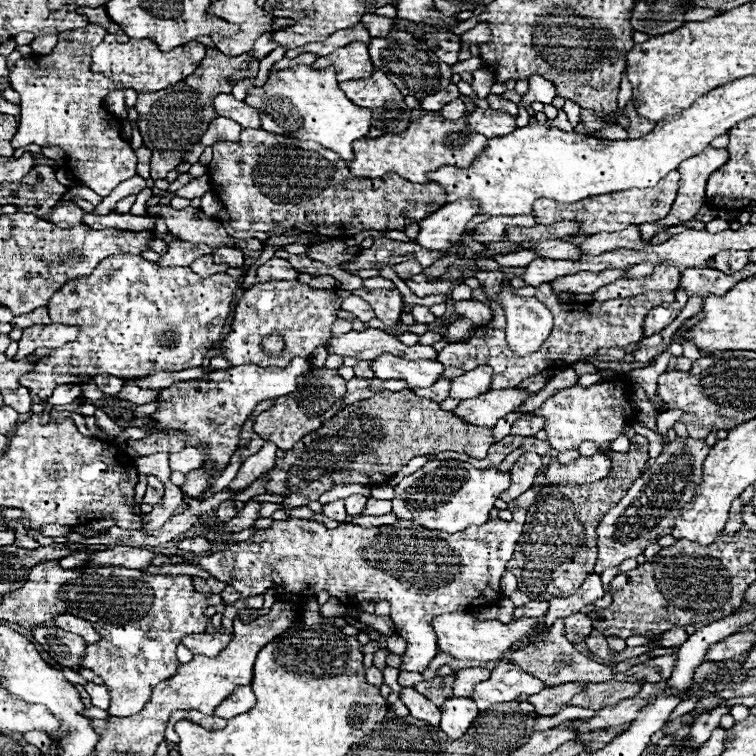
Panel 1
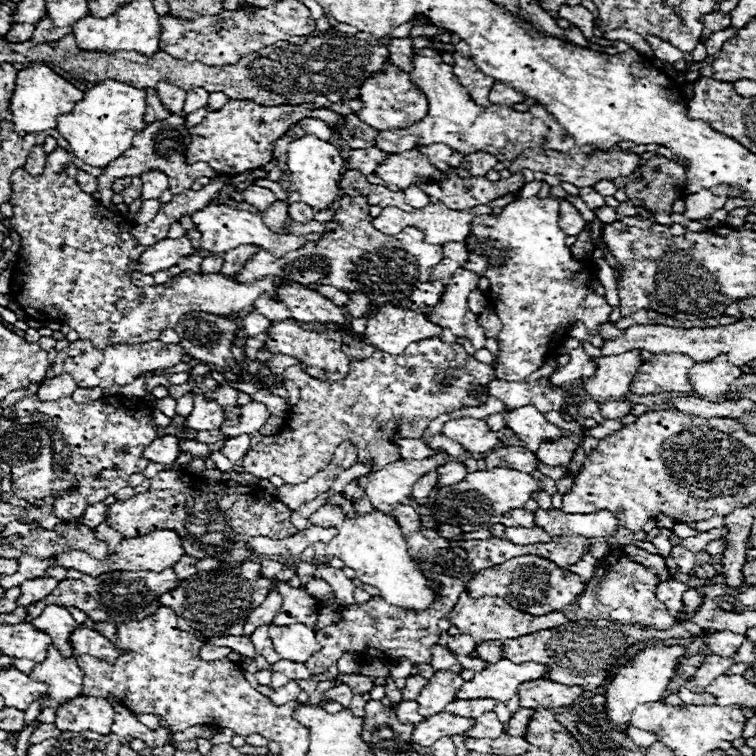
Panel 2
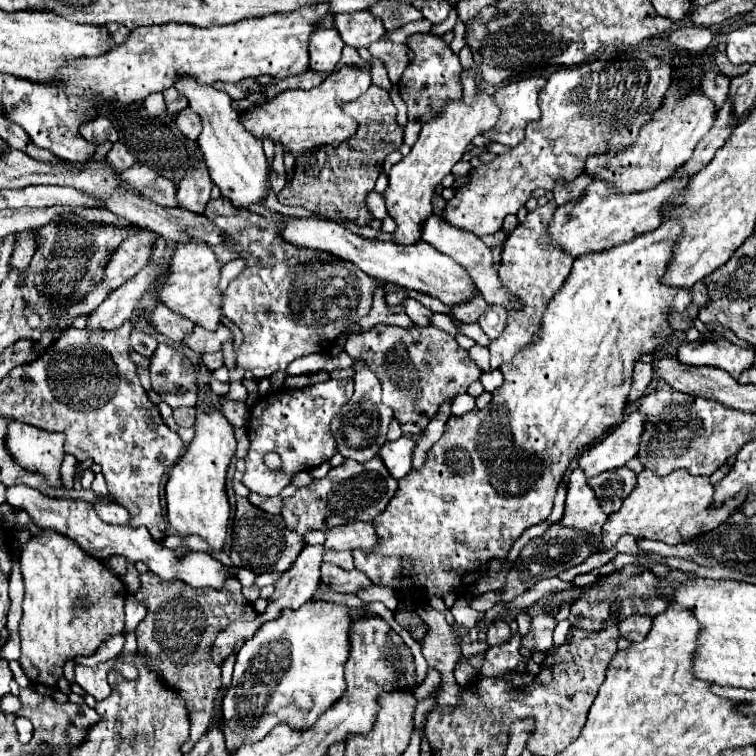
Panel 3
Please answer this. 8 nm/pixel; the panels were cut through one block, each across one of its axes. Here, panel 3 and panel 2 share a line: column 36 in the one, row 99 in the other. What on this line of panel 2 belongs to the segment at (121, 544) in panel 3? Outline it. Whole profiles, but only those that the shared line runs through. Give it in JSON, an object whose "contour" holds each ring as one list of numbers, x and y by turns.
{"contour":[[496,82,494,88,490,90,490,102,492,104,506,104,506,106,512,106,512,104,518,104,518,102,524,102,526,96,518,94,516,90,512,90,510,86,502,84,502,82]]}

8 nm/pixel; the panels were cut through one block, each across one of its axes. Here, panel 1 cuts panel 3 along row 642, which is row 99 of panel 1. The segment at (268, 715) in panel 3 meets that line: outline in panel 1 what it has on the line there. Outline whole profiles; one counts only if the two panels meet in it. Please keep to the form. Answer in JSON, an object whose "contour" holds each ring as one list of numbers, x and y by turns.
{"contour":[[296,64,294,68,278,70,268,76,264,86,246,90,246,104,260,112,264,130,298,140,314,140,340,154,344,160,352,160,352,142,364,138,370,130,370,112,344,96,332,66,316,70,306,64]]}

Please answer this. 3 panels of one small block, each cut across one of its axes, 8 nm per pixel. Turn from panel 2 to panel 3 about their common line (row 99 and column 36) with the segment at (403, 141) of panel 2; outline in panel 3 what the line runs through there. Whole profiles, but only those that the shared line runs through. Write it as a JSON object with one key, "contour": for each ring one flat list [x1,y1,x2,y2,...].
{"contour":[[24,422,8,424,8,450,26,470,44,474,52,486,60,482,64,434,40,430]]}

